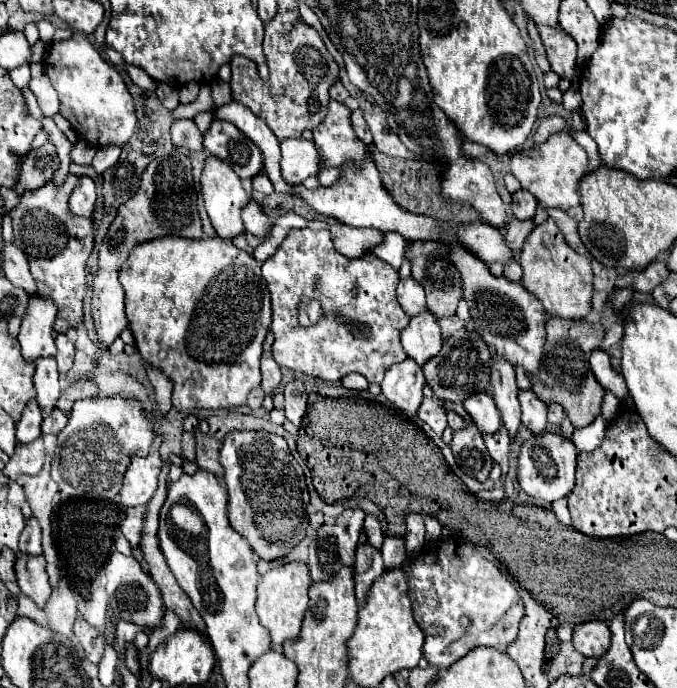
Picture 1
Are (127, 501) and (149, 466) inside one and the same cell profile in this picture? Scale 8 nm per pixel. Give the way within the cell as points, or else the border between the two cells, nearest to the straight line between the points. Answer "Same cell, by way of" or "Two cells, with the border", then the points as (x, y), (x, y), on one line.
Same cell, by way of (136, 480)

